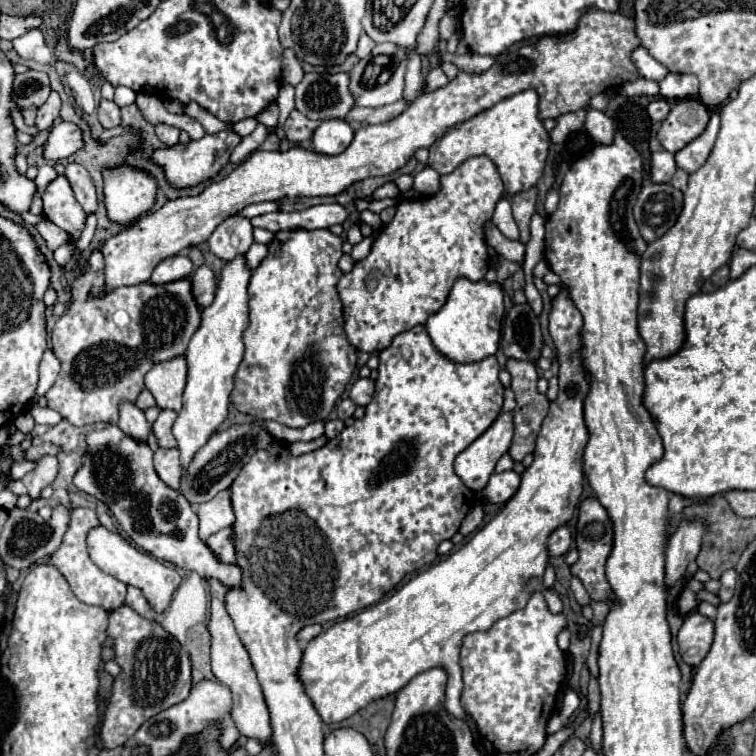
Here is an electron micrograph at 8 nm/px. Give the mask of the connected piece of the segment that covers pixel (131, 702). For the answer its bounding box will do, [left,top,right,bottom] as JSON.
[99,604,191,750]

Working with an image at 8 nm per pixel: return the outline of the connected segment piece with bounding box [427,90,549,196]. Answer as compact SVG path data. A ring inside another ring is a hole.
M523 90L497 102L493 108L479 112L469 122L465 120L449 128L445 136L429 148L427 166L439 174L447 174L453 172L467 158L489 156L501 174L507 194L515 196L523 190L533 188L539 182L539 178L543 176L547 152L549 134L539 118L539 94L535 90Z

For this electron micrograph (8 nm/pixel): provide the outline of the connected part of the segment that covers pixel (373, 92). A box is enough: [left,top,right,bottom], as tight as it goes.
[349,44,407,108]

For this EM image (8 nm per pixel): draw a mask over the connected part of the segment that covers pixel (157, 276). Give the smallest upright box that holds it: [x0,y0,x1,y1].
[151,254,193,284]

